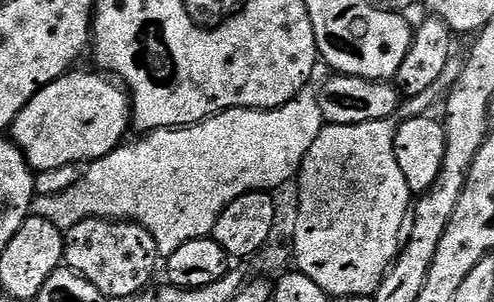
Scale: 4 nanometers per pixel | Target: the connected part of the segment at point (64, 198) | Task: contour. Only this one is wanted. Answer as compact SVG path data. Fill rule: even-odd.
M305 89L274 111L234 109L204 119L193 127L153 131L140 137L133 147L121 145L106 157L87 164L85 171L88 172L65 191L56 191L43 199L40 195L33 196L29 214L50 221L50 225L59 227L63 232L78 225L78 221L87 219L131 221L145 227L154 237L161 256L167 257L174 253L174 249L186 245L186 241L211 236L222 209L226 209L230 201L251 191L271 192L272 187L280 187L291 179L293 182L310 145L314 145L318 133L325 126L319 94L315 90Z

